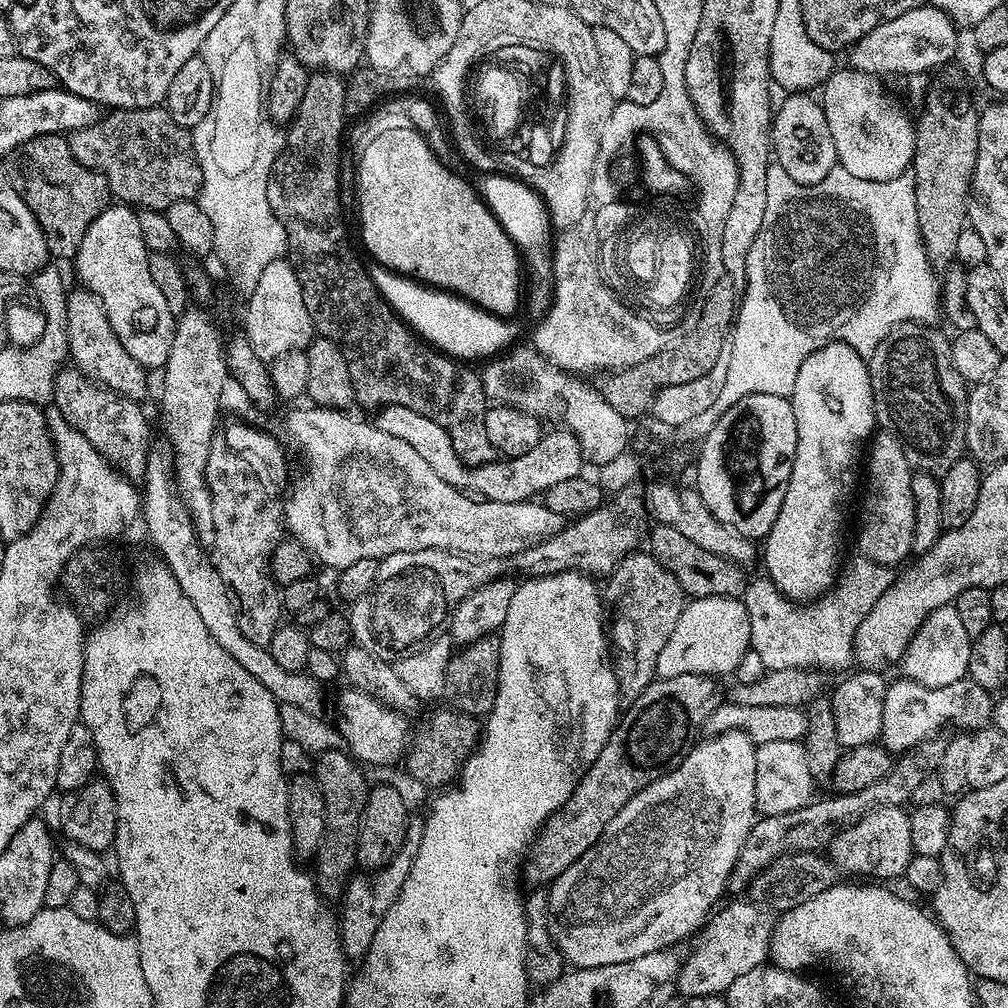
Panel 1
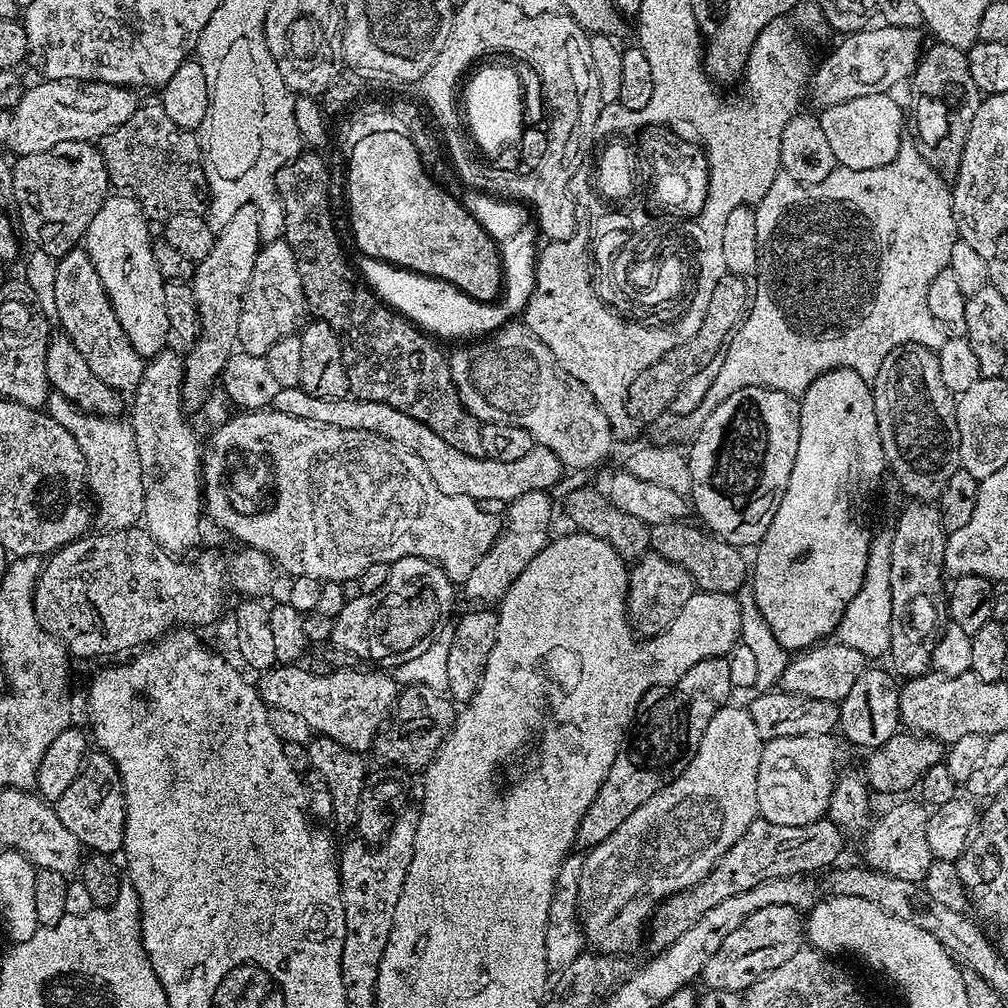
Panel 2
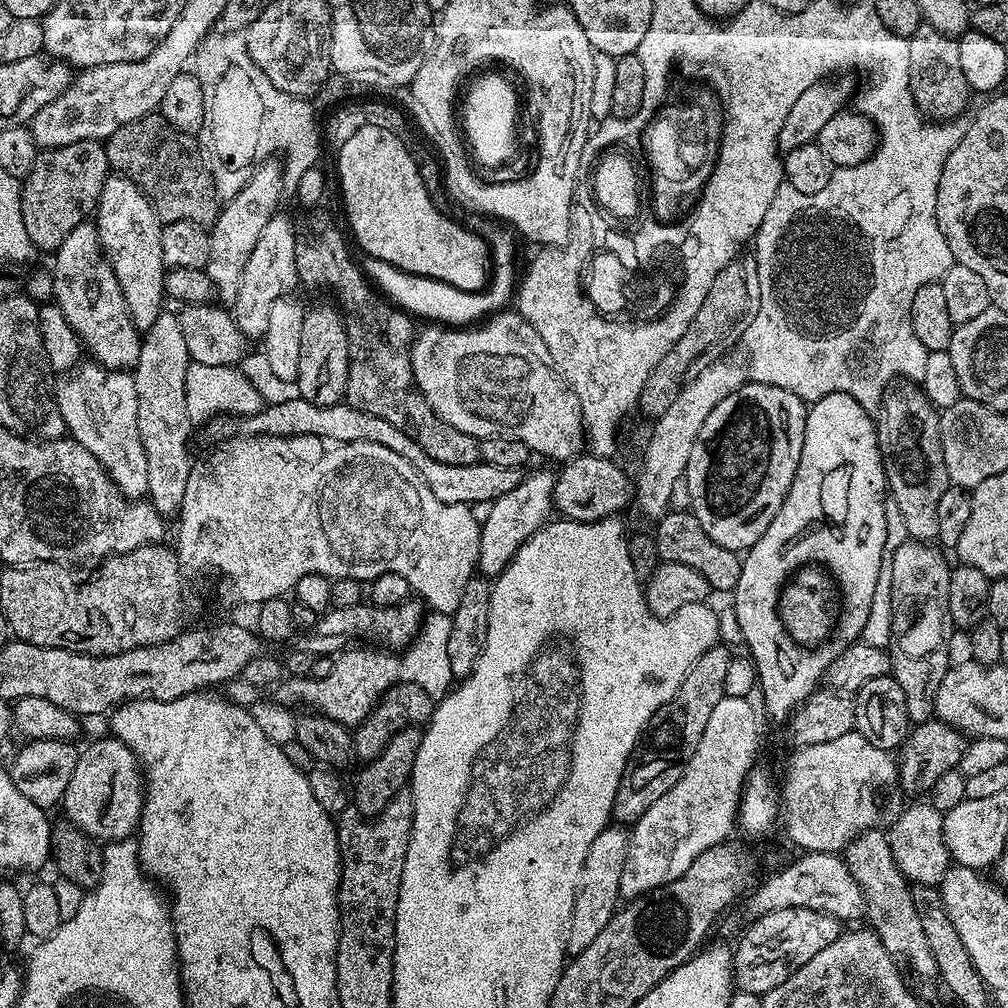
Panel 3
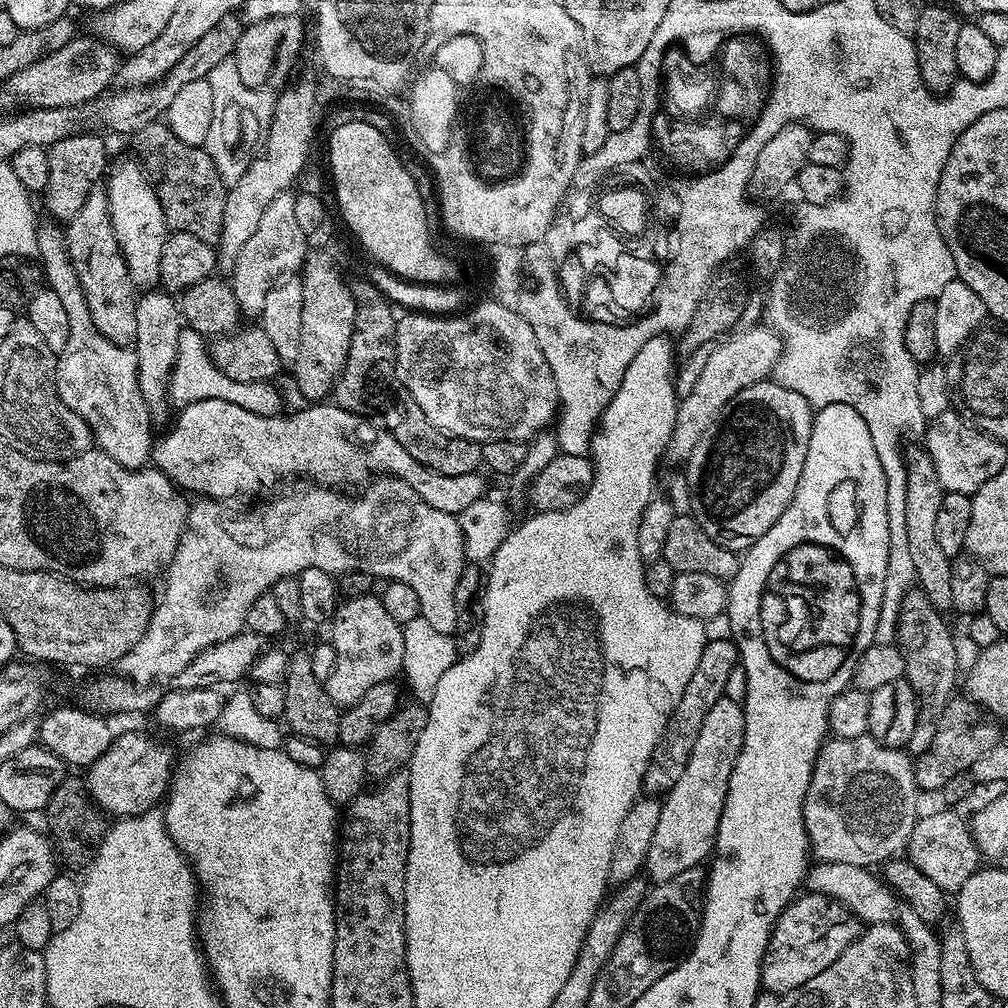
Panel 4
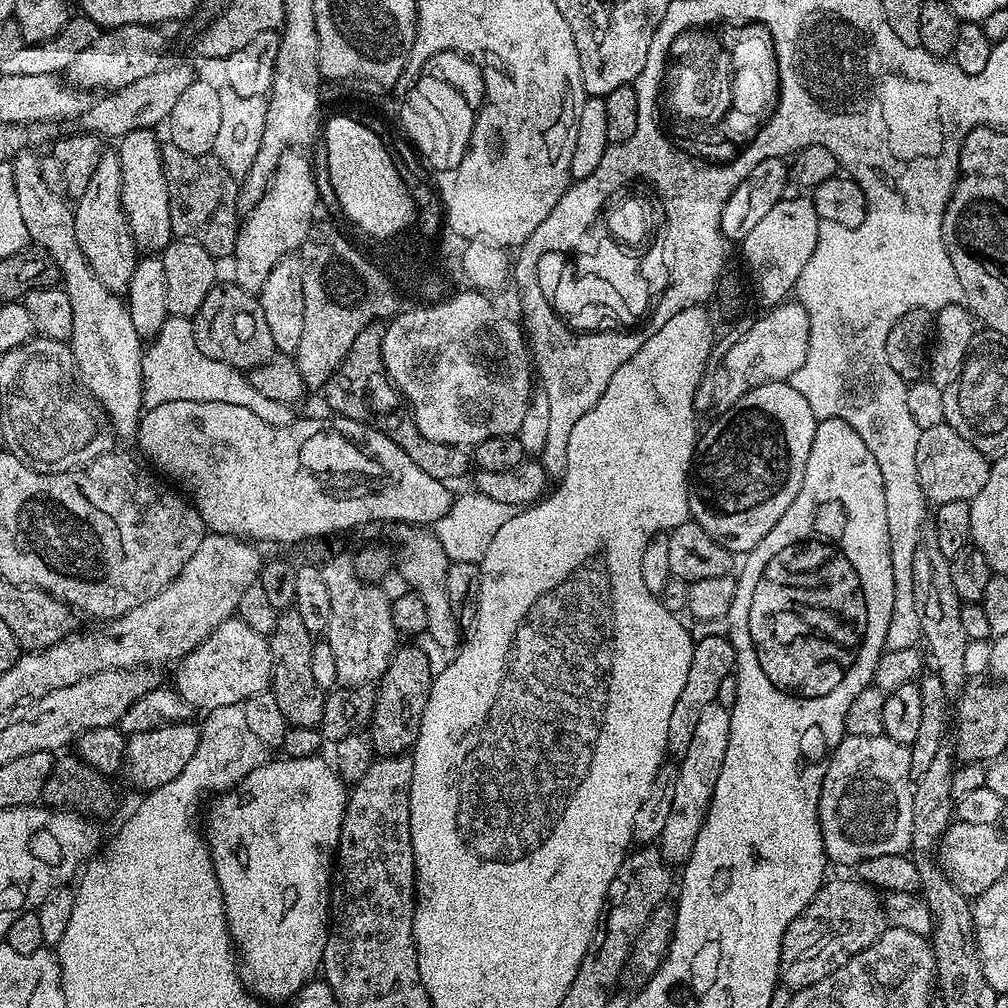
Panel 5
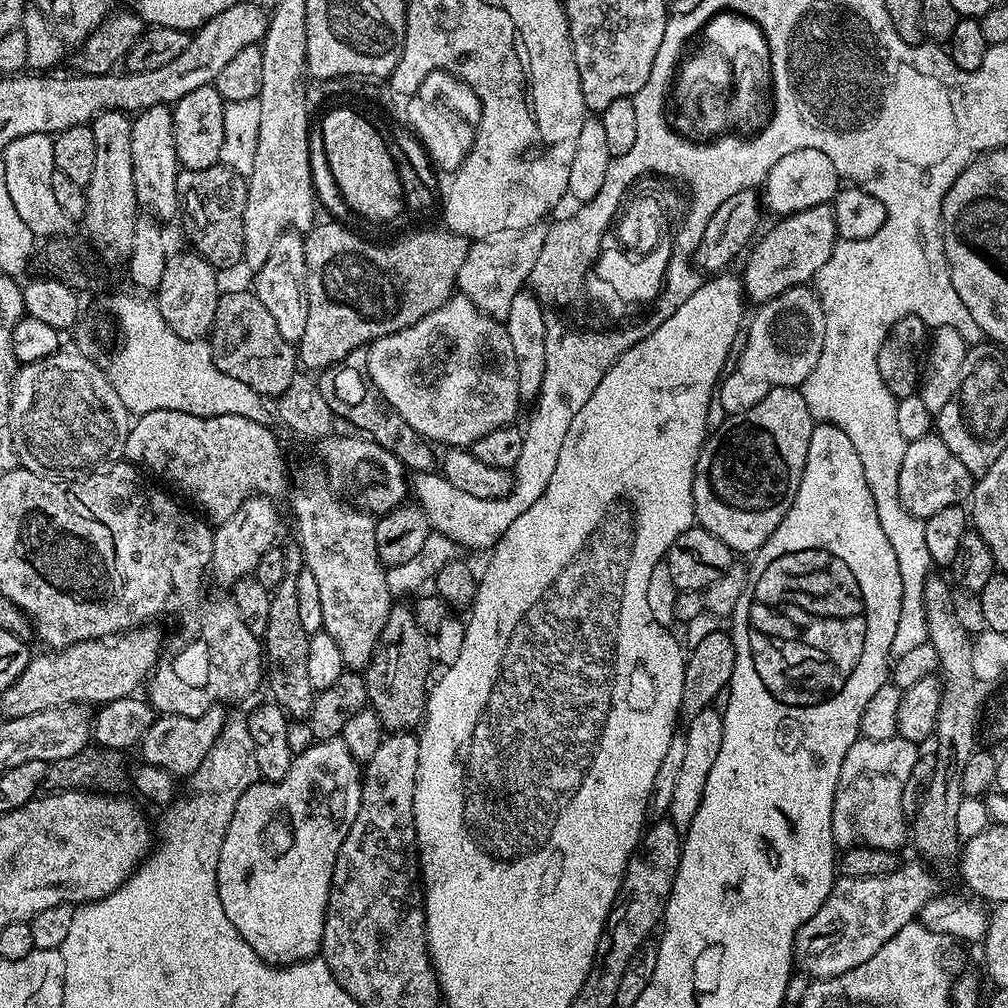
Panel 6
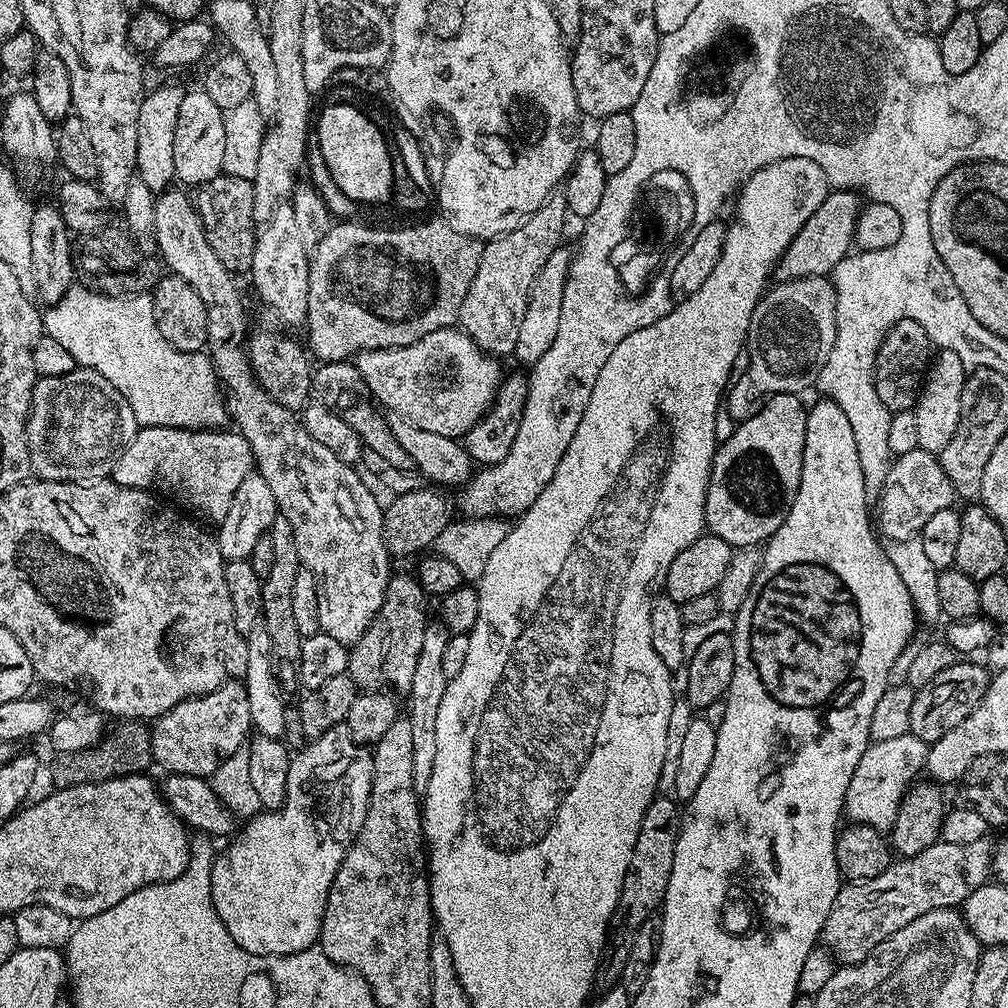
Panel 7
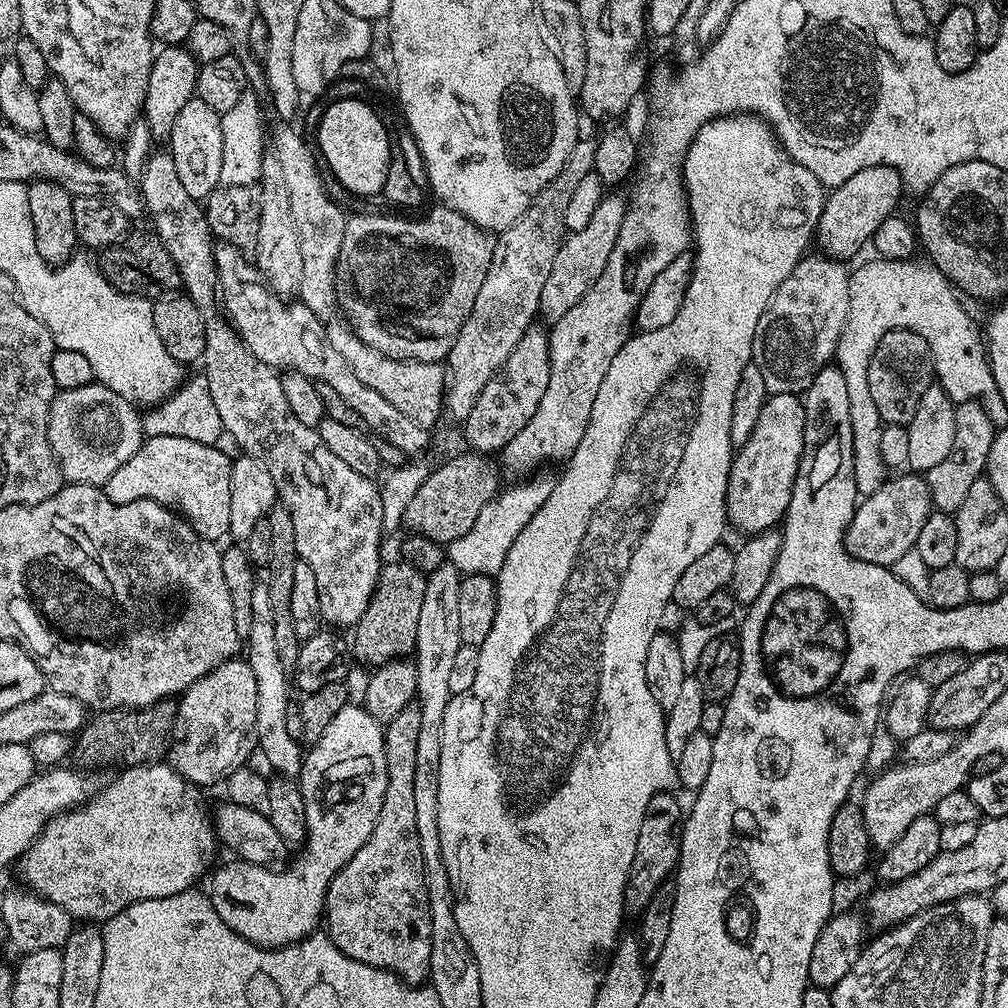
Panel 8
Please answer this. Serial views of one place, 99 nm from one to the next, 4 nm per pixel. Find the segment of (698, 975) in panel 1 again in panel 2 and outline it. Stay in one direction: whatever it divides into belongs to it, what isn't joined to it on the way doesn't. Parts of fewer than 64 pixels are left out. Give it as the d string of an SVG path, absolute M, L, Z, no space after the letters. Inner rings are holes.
M766 906L750 914L750 918L746 918L746 922L742 922L742 926L738 926L734 934L728 935L722 946L718 946L717 952L704 967L703 987L743 994L754 982L770 974L770 970L778 970L782 962L790 962L790 958L794 958L794 954L800 951L805 940L806 924L801 913L790 906Z

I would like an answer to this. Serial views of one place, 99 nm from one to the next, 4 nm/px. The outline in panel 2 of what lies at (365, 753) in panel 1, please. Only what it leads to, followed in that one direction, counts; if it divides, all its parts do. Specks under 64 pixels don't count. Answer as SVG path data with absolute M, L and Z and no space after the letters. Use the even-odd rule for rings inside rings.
M299 663L281 664L259 677L258 691L269 708L298 714L315 735L329 736L334 742L342 742L346 750L364 754L371 749L377 732L388 723L396 707L398 683L392 677L395 675L387 671L359 672L358 669L353 666L337 668L330 674L314 674L311 667Z

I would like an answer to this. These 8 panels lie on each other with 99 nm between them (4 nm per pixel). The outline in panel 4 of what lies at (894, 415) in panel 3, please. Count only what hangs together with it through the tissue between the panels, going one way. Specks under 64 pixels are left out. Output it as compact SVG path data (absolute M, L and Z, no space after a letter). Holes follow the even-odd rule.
M909 447L906 452L906 534L910 541L910 555L914 562L919 591L930 598L934 607L941 610L952 608L950 598L950 570L952 560L943 552L938 542L938 510L942 506L944 487L938 482L938 470L923 447Z

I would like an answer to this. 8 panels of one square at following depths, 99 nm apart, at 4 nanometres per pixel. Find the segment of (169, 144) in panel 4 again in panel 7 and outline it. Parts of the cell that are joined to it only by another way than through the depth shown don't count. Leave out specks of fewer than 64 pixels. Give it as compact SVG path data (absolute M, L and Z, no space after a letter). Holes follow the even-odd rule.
M223 174L215 176L195 189L194 203L202 218L202 230L206 230L206 242L210 242L214 254L222 258L233 274L247 273L252 266L258 231L258 221L254 218L252 181Z

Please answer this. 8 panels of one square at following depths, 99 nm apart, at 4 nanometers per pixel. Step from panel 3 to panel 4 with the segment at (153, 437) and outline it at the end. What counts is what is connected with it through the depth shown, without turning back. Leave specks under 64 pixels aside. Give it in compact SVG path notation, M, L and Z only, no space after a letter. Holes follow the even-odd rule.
M148 290L137 299L134 351L138 362L138 386L142 390L148 413L156 422L169 419L168 381L172 379L172 368L178 358L180 332L184 327L186 325L175 295L164 290Z

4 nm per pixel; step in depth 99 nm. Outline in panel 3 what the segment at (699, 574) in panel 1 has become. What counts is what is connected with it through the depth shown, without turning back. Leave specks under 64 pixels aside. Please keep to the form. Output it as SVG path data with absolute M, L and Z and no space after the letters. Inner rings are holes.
M669 510L660 521L655 523L654 528L656 528L654 537L657 552L663 563L681 564L690 566L690 570L698 570L698 574L706 578L709 589L716 591L717 588L720 592L728 593L735 589L740 577L741 557L737 553L726 550L726 546L718 546L718 542L714 542L714 538L710 538L710 534L702 530L702 522L698 522L693 512Z

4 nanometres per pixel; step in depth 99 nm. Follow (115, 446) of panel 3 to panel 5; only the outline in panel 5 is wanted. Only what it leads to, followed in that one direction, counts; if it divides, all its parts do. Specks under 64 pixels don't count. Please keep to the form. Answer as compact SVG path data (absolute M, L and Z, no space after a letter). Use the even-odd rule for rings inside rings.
M32 150L19 152L10 163L29 241L54 258L60 267L64 293L70 298L74 313L70 347L75 379L79 387L108 413L117 437L121 441L131 441L140 429L140 418L145 411L142 382L145 345L138 330L134 330L134 322L130 322L127 303L117 293L106 290L106 286L98 282L98 274L94 274L90 262L86 262L86 254L82 254L82 246L78 246L78 234L74 234L74 211L64 196L54 194L46 187L46 182L42 182L40 156Z

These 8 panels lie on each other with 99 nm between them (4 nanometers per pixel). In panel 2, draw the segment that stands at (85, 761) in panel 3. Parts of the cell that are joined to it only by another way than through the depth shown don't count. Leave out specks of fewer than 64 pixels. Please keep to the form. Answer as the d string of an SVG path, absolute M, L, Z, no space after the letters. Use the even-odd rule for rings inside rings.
M89 751L78 778L70 782L62 798L54 802L54 807L58 818L62 818L62 826L66 826L85 849L96 854L119 853L123 849L126 830L124 791L114 762L104 752Z

